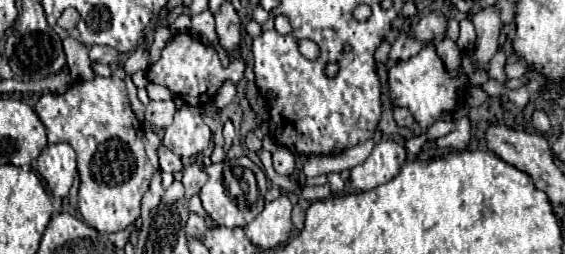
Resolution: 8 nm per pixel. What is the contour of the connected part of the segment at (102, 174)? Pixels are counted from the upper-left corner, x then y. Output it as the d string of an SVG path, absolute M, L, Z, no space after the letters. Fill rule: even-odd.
M96 76L64 94L44 94L34 110L46 126L48 142L66 140L78 156L78 210L84 222L108 234L130 226L140 216L142 196L156 170L144 152L144 130L130 110L124 80Z

